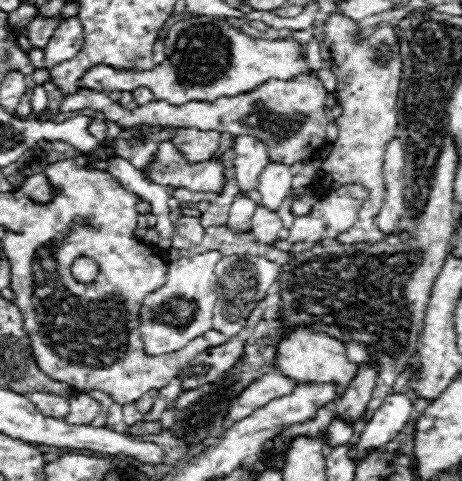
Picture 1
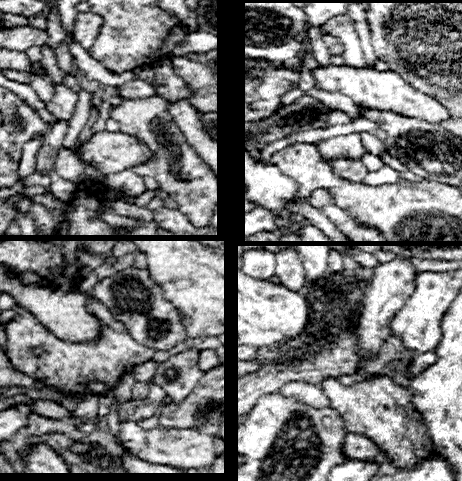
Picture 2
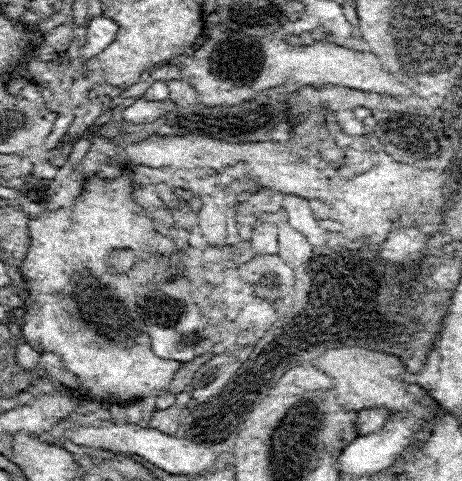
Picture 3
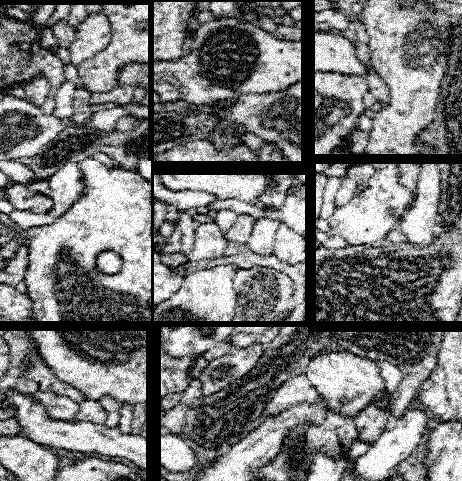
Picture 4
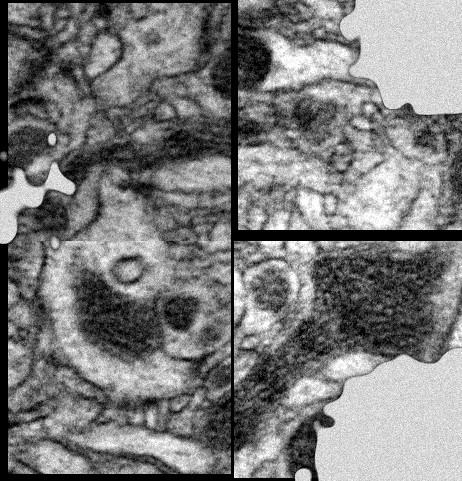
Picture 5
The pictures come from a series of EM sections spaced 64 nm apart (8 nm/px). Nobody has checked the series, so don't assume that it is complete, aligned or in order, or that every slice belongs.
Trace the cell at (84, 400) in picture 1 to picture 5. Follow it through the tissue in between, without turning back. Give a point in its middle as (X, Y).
(111, 413)

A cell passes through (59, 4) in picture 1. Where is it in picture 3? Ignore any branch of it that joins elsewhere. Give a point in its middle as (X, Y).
(79, 40)

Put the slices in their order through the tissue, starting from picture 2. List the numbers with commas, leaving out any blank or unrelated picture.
2, 3, 5, 4, 1

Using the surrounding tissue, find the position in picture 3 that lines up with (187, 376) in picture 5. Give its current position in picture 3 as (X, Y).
(176, 375)

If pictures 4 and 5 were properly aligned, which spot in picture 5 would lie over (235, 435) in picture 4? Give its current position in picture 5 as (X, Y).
(241, 437)

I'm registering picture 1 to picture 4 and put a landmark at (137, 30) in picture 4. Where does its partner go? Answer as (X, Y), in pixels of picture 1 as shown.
(109, 34)

